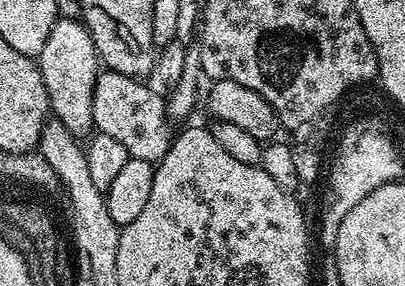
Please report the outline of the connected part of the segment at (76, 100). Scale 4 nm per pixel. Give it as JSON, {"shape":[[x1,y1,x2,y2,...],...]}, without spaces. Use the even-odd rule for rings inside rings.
{"shape":[[59,17,44,48,36,55,36,61,46,85,53,117,60,119,64,128,71,130,75,136,89,135,94,124,92,96,100,73,98,49,94,47,90,30,77,17]]}

